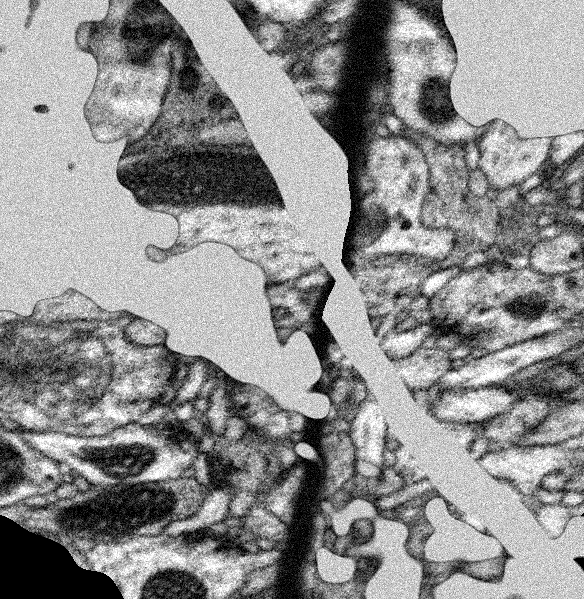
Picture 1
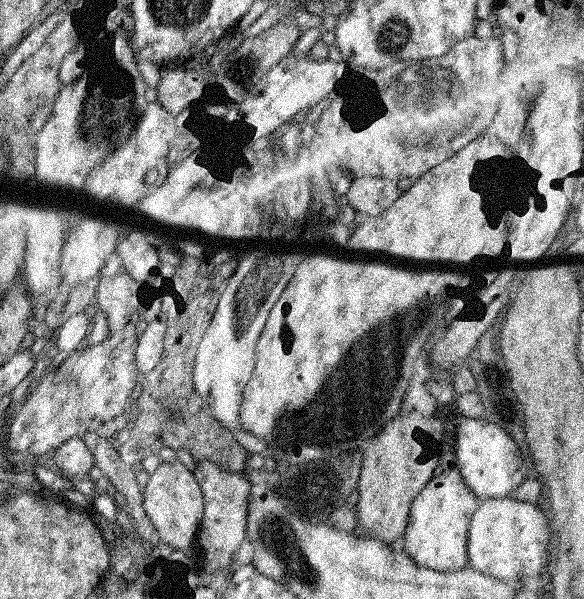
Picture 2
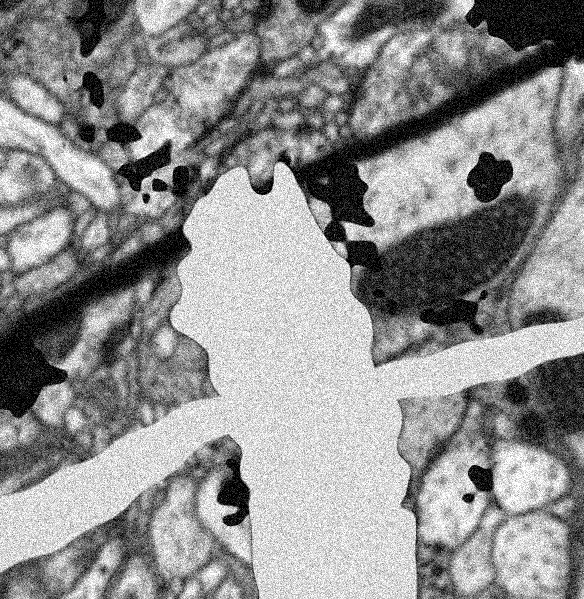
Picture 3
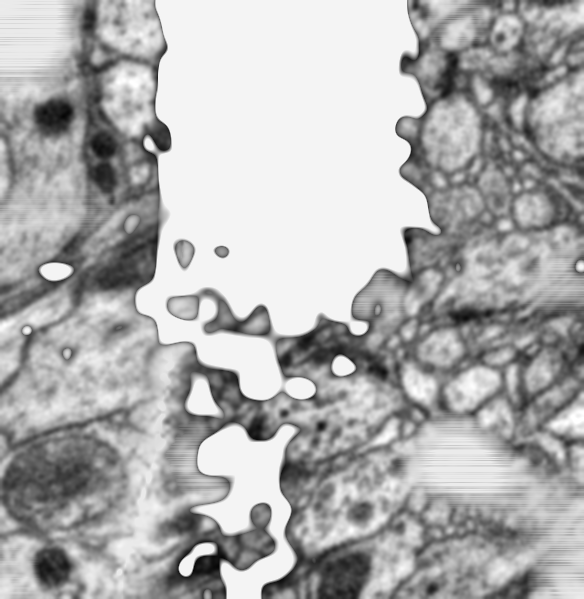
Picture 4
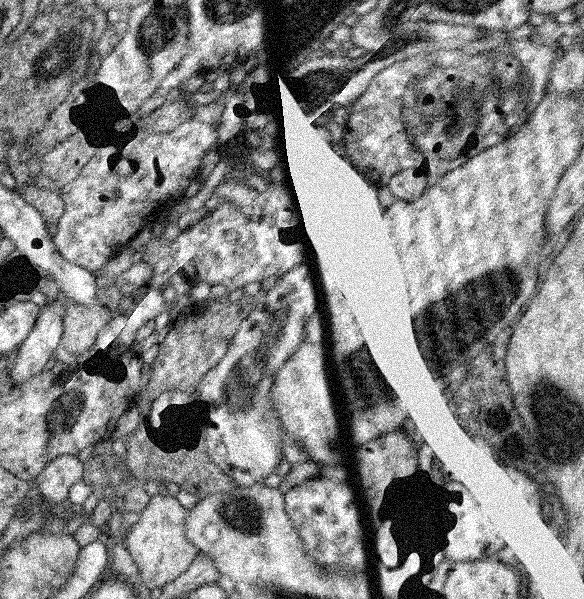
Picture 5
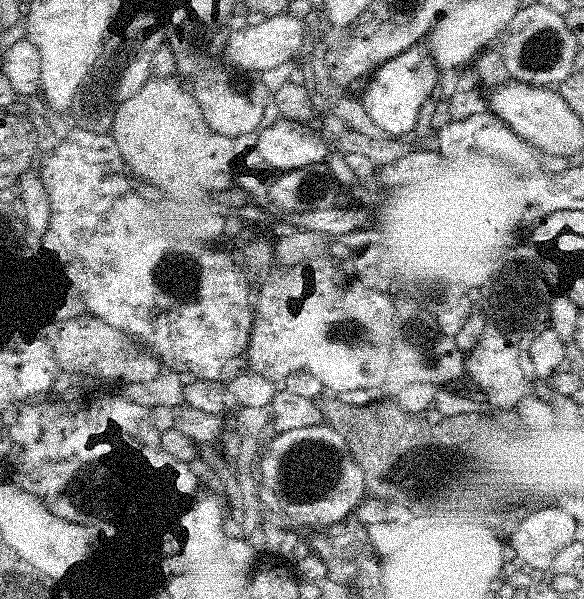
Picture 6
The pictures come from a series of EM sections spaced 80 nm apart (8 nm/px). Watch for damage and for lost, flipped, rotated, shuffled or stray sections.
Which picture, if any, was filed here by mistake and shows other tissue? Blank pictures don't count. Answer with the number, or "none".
6

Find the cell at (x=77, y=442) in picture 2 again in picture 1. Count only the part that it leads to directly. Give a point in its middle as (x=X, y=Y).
(x=566, y=253)

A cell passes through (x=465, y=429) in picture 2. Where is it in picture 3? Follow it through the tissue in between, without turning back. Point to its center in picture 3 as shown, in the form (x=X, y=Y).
(x=524, y=478)

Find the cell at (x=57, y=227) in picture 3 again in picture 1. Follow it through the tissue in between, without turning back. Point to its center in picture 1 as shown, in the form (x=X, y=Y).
(x=524, y=465)

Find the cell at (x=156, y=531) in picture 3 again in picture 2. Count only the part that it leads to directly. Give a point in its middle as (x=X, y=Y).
(x=173, y=498)

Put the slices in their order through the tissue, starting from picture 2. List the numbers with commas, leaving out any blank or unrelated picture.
2, 4, 1, 5, 3

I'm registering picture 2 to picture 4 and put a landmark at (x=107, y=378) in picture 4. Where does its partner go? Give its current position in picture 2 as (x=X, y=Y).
(x=425, y=220)

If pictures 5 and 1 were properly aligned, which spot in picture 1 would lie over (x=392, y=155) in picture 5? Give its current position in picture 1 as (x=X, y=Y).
(x=140, y=363)

